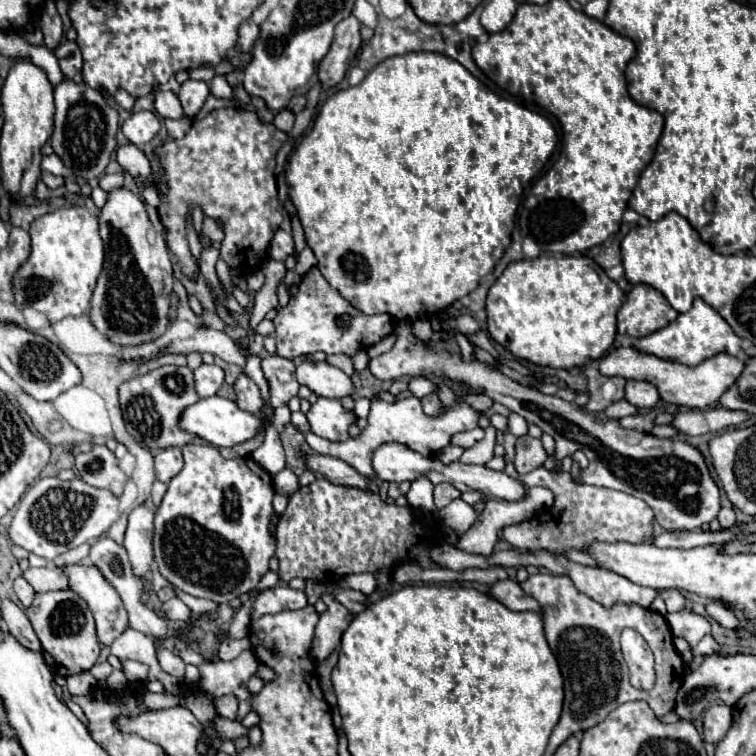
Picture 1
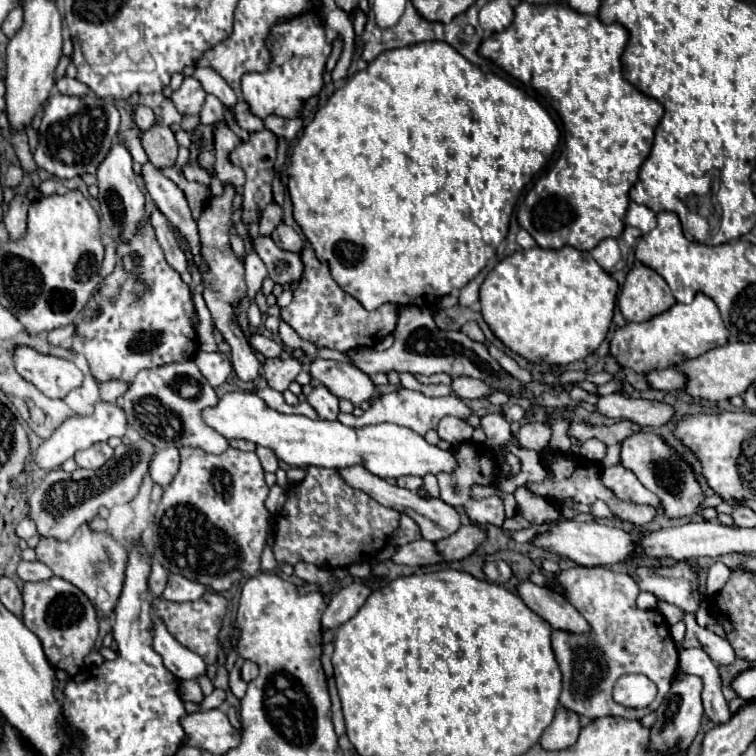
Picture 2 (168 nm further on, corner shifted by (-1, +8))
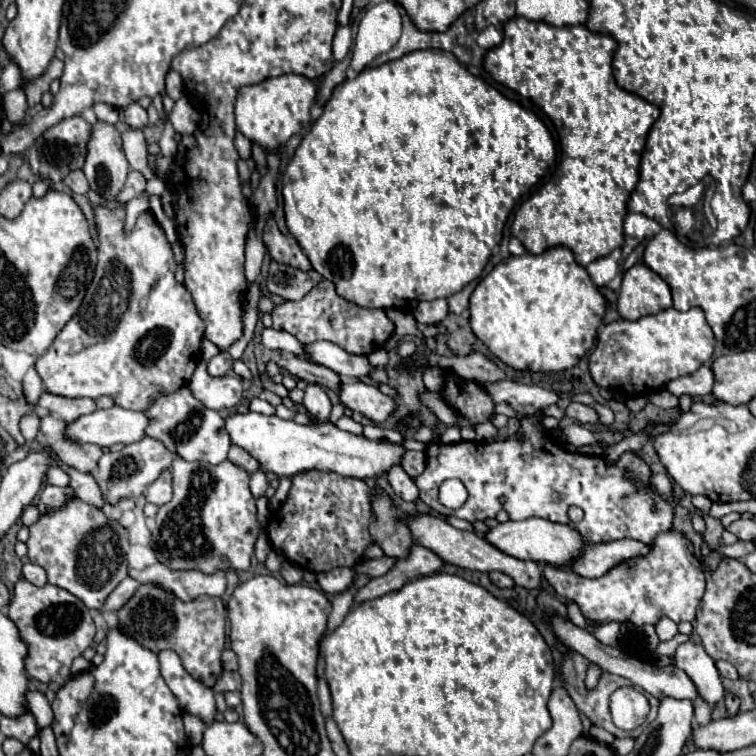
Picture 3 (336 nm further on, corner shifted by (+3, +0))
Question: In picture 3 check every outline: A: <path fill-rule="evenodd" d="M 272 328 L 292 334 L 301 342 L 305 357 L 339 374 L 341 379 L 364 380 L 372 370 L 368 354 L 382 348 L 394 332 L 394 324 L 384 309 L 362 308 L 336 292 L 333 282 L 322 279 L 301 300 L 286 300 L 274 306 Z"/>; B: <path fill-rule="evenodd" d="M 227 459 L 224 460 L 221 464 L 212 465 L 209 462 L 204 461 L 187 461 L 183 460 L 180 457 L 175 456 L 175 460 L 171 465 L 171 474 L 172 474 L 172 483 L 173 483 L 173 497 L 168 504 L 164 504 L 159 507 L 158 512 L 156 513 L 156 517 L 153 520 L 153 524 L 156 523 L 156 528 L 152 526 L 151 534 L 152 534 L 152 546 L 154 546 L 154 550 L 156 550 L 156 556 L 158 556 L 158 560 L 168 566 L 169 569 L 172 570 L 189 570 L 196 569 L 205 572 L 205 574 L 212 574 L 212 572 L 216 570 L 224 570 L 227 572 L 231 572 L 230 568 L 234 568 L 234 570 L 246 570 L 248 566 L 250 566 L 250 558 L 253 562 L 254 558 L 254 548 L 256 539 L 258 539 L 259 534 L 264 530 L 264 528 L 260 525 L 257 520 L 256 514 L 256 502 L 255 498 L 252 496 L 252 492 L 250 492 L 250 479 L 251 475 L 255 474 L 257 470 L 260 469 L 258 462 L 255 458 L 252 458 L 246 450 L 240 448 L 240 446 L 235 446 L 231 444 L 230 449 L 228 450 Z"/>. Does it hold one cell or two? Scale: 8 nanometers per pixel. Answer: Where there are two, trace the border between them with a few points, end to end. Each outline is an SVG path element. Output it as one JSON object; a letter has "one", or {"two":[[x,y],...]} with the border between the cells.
{"A":{"two":[[303,345],[319,339],[325,339],[333,341],[349,353],[366,356]]},"B":{"two":[[227,459],[239,466],[250,475]]}}

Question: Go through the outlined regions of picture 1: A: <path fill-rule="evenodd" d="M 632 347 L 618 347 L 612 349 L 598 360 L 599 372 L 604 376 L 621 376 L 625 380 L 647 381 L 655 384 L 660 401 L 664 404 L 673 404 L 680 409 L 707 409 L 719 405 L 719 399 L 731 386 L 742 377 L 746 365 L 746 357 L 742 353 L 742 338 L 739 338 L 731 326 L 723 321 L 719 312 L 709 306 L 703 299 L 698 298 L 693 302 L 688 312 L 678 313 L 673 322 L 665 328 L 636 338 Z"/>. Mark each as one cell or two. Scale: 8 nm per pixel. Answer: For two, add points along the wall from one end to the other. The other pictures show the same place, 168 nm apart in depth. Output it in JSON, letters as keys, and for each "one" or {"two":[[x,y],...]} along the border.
{"A":{"two":[[631,347],[687,365],[696,365],[721,351],[742,356]]}}

